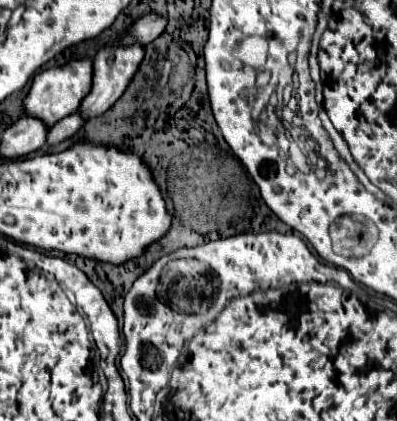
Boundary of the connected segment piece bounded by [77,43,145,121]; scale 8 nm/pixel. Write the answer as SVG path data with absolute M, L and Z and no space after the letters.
M115 43L113 45L107 45L105 49L101 49L95 57L93 57L93 85L91 85L91 91L83 97L77 113L81 115L83 121L87 119L93 119L93 117L99 117L103 115L103 111L107 111L121 95L123 91L127 89L131 77L135 75L139 63L143 61L143 47L141 45L131 45L131 47L117 47Z

